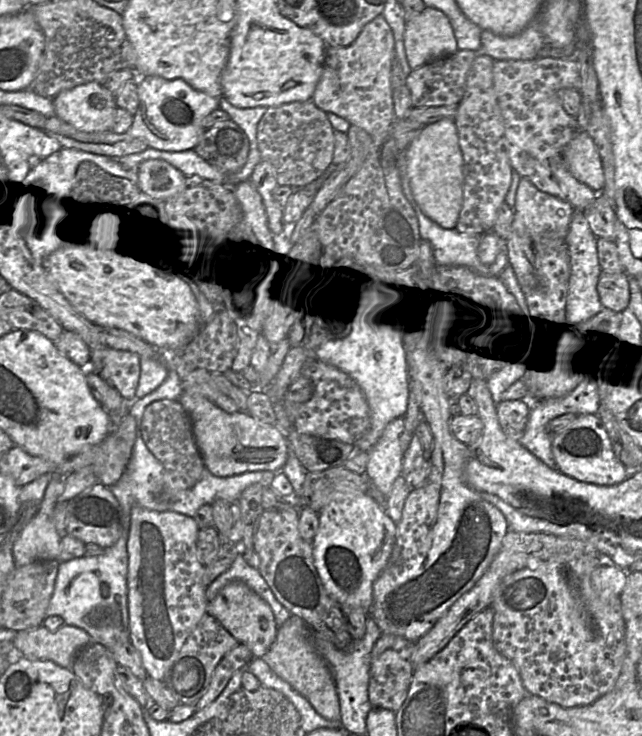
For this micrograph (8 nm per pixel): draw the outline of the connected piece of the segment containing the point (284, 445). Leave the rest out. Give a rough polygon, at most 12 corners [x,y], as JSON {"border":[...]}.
{"border":[[184,390],[213,475],[282,471],[288,436]]}

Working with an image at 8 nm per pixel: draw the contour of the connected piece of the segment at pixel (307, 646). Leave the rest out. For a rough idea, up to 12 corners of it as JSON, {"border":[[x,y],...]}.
{"border":[[302,618],[262,658],[319,715],[341,720],[335,681]]}

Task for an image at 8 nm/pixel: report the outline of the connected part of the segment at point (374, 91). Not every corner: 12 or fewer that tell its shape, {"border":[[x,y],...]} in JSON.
{"border":[[381,14],[327,47],[312,102],[371,136],[396,120]]}

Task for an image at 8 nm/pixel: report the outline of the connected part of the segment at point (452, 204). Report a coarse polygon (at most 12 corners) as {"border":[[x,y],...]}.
{"border":[[452,120],[426,126],[405,150],[420,210],[455,230],[463,155]]}

